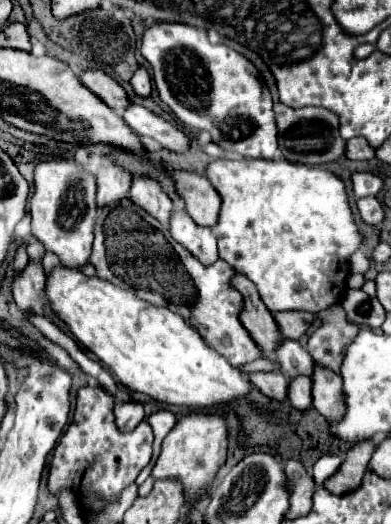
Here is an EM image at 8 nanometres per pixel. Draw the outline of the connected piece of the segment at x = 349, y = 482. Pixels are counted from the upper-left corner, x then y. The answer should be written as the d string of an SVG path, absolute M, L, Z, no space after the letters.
M361 440L355 446L351 446L349 452L345 454L345 462L331 478L327 478L323 488L327 488L335 496L349 494L351 490L355 490L367 472L367 464L373 450L375 450L373 440Z

